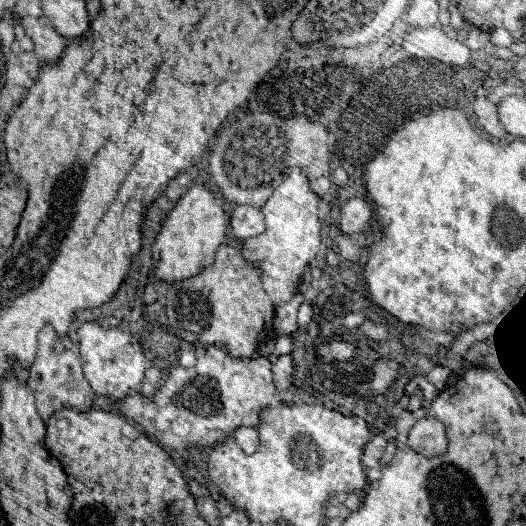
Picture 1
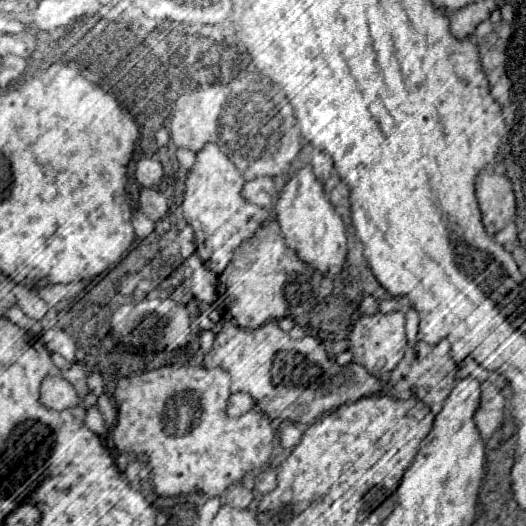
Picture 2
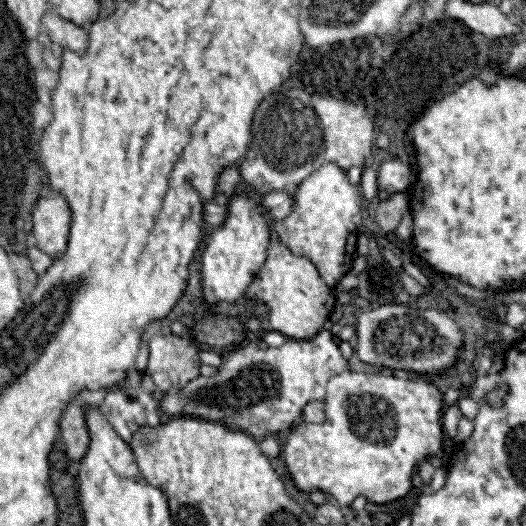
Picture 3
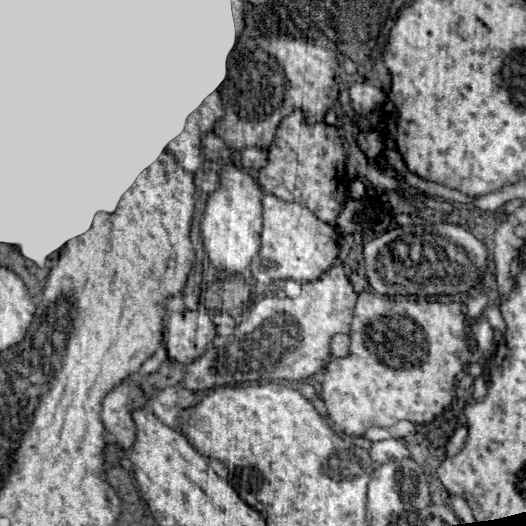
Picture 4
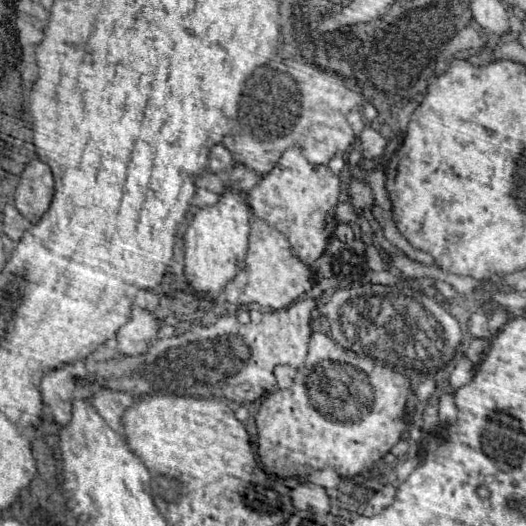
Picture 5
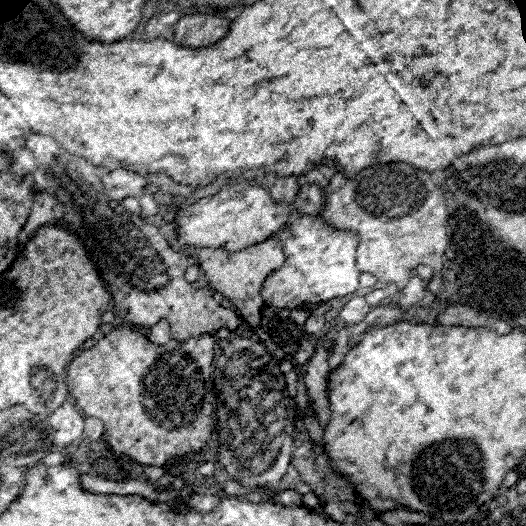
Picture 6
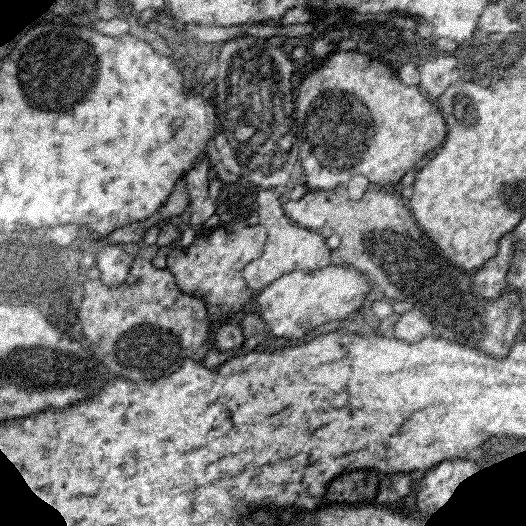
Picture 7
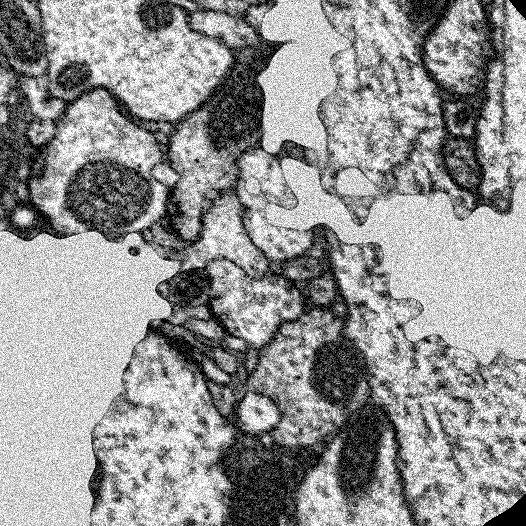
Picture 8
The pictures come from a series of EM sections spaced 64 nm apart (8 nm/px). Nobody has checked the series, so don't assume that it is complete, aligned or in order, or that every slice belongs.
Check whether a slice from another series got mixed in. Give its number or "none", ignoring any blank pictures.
none

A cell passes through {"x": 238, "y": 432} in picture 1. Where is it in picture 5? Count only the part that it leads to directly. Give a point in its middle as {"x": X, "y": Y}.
{"x": 285, "y": 375}

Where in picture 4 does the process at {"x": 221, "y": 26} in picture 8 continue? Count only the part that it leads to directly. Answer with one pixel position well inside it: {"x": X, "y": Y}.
{"x": 164, "y": 391}

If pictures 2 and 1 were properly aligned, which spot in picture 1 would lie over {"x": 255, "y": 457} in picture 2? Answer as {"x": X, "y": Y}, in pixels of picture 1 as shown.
{"x": 223, "y": 486}

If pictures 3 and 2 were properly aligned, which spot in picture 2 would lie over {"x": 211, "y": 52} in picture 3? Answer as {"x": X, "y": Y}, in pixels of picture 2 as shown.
{"x": 328, "y": 36}

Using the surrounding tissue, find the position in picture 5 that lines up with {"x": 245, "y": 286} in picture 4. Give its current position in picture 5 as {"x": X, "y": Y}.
{"x": 211, "y": 299}

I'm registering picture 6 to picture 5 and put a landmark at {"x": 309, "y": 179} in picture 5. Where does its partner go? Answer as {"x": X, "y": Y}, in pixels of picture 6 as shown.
{"x": 344, "y": 264}

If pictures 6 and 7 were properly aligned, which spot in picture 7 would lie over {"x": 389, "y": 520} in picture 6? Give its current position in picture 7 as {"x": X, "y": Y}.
{"x": 108, "y": 22}

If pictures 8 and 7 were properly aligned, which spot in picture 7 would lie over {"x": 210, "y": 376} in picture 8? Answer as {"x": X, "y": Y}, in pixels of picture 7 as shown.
{"x": 153, "y": 224}

